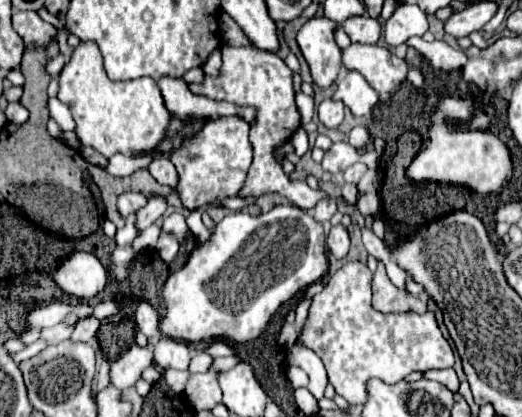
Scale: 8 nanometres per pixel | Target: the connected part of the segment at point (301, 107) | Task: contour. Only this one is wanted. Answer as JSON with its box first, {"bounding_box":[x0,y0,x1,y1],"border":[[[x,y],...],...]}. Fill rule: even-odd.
{"bounding_box":[296,92,314,126],"border":[[[300,92],[296,96],[296,108],[300,112],[300,122],[302,122],[300,126],[306,126],[312,120],[312,114],[314,114],[314,98]]]}

